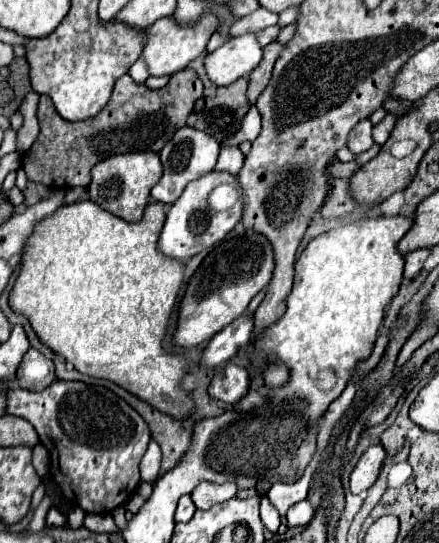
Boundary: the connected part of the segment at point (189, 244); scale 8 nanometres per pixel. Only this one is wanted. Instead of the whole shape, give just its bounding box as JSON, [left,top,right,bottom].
[157,170,243,262]

